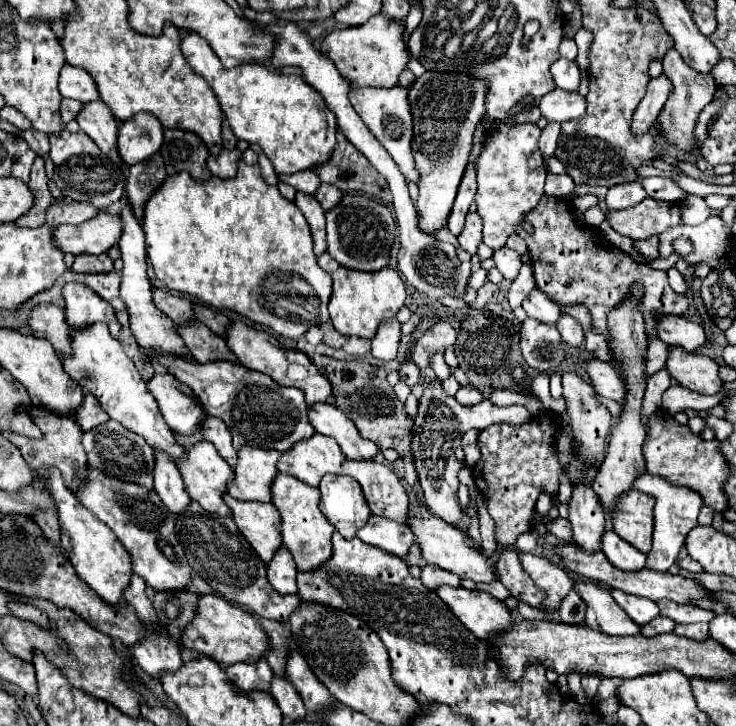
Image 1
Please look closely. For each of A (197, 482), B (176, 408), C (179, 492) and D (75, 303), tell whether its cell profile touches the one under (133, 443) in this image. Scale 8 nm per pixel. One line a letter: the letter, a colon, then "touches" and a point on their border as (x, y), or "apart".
A: apart
B: apart
C: touches (153, 471)
D: apart

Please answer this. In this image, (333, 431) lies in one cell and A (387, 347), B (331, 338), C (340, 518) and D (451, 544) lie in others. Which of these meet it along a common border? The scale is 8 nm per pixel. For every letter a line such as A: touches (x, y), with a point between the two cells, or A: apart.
A: apart
B: apart
C: apart
D: apart

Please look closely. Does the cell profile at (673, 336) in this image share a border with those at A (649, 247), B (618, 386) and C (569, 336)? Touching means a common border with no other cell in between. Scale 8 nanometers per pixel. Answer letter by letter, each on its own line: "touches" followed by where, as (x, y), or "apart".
A: apart
B: apart
C: apart

